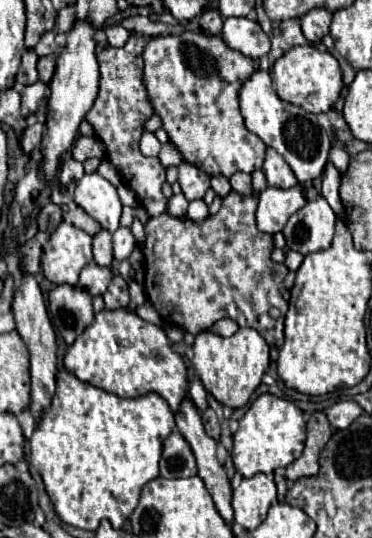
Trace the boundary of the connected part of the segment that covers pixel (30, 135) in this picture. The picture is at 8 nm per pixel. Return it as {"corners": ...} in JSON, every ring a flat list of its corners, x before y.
{"corners":[[35,123,31,127,27,127,23,131,23,137,21,137,21,147,23,151,29,155,39,143,41,143,41,137,43,137,43,125,41,123]]}

